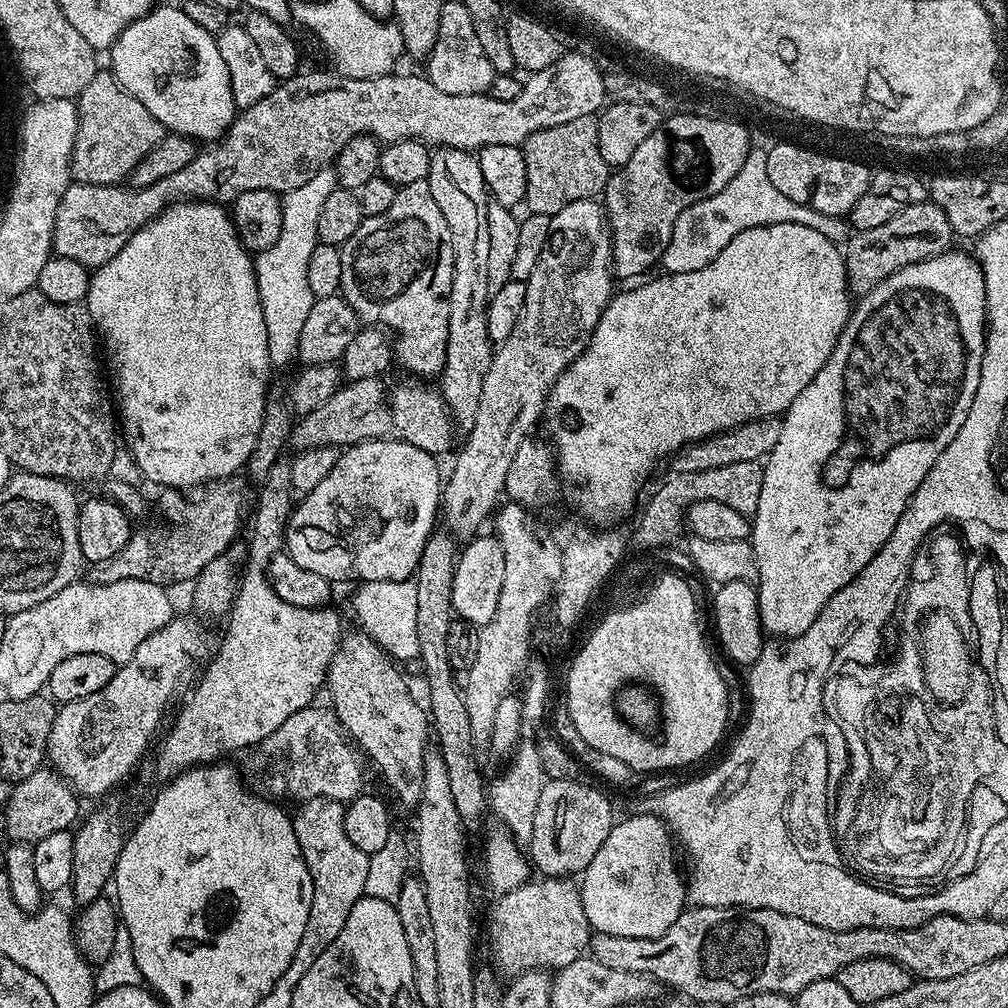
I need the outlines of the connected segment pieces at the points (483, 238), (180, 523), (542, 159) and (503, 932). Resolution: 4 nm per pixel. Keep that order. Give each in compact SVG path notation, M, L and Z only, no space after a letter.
M437 147L430 158L430 170L427 178L430 194L434 194L434 202L438 202L438 210L442 210L442 218L446 218L446 226L450 230L450 238L454 246L454 278L450 286L448 301L450 302L450 334L446 338L446 362L438 374L438 391L452 414L453 425L467 434L474 430L474 418L478 418L478 402L482 398L482 382L486 378L486 370L490 370L494 345L490 338L490 330L486 330L486 310L488 309L488 256L490 255L490 234L486 223L488 209L488 188L482 178L482 166L473 153L457 148Z
M237 474L235 476L228 476L225 480L213 480L211 482L205 483L203 485L204 492L197 491L195 494L197 496L192 496L187 500L185 493L183 491L174 488L164 488L161 491L160 496L160 512L169 520L172 524L160 524L157 528L152 528L149 532L140 532L140 530L133 531L130 542L126 542L126 546L122 546L122 550L118 550L118 554L114 554L114 558L106 558L106 562L98 562L97 564L91 565L90 571L92 571L92 576L90 576L91 583L93 584L109 584L110 582L122 582L123 580L145 580L146 582L154 582L155 584L163 584L165 586L173 586L172 584L180 584L183 580L188 580L187 582L195 581L196 577L200 575L200 571L204 569L207 564L214 562L214 558L218 558L223 555L228 549L235 543L237 543L238 537L236 536L240 532L240 527L245 527L246 524L246 509L250 504L250 492L248 496L248 488L250 489L250 484L243 475Z
M596 116L574 118L562 126L550 126L530 134L523 145L526 158L526 194L524 204L529 213L552 217L570 202L599 197L608 184L610 169L598 150L598 119Z
M532 878L527 884L519 884L514 890L495 897L496 901L488 908L488 948L492 951L491 963L505 977L515 978L523 972L537 970L559 970L570 966L570 962L578 962L578 958L589 951L593 929L588 926L586 910L582 910L579 887L572 883L568 878Z

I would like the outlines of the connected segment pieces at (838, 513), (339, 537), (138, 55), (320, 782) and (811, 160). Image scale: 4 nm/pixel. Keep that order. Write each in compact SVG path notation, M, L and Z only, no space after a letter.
M949 250L938 254L934 258L926 258L922 262L914 262L910 266L902 266L902 270L890 274L890 278L878 282L878 286L874 286L874 290L870 290L864 296L859 297L855 301L851 318L848 319L846 326L842 330L842 334L836 340L836 345L830 354L830 358L826 358L826 366L822 366L822 370L818 370L818 374L810 382L810 386L806 386L806 390L802 390L802 394L798 394L798 398L794 398L794 402L788 407L787 412L783 413L780 420L778 442L775 444L772 453L763 461L764 481L762 482L762 494L758 494L758 510L756 511L756 515L751 517L750 520L750 539L752 549L754 550L754 558L756 559L756 580L758 581L755 585L755 590L756 597L758 598L758 606L760 607L760 626L764 629L765 633L772 635L773 632L776 638L791 638L793 636L801 636L806 630L810 630L810 626L816 621L818 614L822 614L826 602L830 602L830 598L834 598L834 594L838 594L838 590L842 590L842 586L846 586L851 582L866 566L866 562L870 562L870 558L874 558L874 554L878 554L878 550L882 550L882 546L886 546L890 534L894 534L894 526L898 522L898 518L902 518L902 514L908 508L908 503L914 494L914 490L918 490L918 486L922 486L922 478L926 478L926 474L930 474L930 466L934 466L934 462L938 462L938 454L942 454L942 450L946 450L946 446L950 446L954 434L958 434L958 430L962 430L962 422L966 422L966 414L970 414L970 406L974 402L974 394L978 390L978 382L982 374L984 338L988 322L986 282L980 269L980 262L976 259L975 255L968 253L967 256L964 252L956 251Z
M364 440L360 444L353 444L341 451L334 462L334 470L314 486L314 490L293 507L292 517L288 519L288 527L284 534L284 548L288 556L294 558L298 566L304 570L311 570L314 574L322 574L322 578L333 582L339 580L407 580L413 575L422 558L422 550L426 542L432 536L438 524L438 513L442 508L442 472L437 457L431 456L426 450L418 450L418 446L410 446L410 442L398 442L397 440Z
M183 7L153 8L122 30L111 46L110 55L110 71L116 81L134 94L134 98L138 98L138 102L142 102L142 106L146 106L146 110L150 110L169 133L190 136L197 142L216 142L227 132L234 119L230 73L226 70L226 62L222 62L222 54L218 54L215 35L202 30L198 22L186 18Z
M309 706L298 710L298 714L290 714L270 738L251 749L252 761L248 768L253 778L265 788L263 791L277 801L330 798L347 802L361 795L363 788L360 787L364 784L361 753L341 728L336 713L327 707L316 707Z
M789 142L773 143L773 148L767 149L768 157L766 158L766 174L770 174L770 182L786 198L794 198L802 206L810 206L810 210L818 210L818 214L827 216L847 217L849 210L866 194L866 186L870 186L872 181L873 169L867 168L867 163L859 159L848 159L846 157L833 156L827 152L816 151L814 148L806 148L802 145Z

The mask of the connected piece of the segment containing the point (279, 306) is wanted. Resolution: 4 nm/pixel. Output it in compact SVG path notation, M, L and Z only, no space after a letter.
M329 166L318 170L310 182L298 186L298 190L290 190L283 193L282 199L282 234L278 234L278 242L270 246L270 250L262 250L255 253L256 281L258 282L258 294L262 302L262 318L266 318L266 350L268 351L268 363L273 369L284 368L291 360L297 359L298 337L302 334L302 325L310 314L310 306L314 306L316 296L311 292L310 279L307 271L310 270L311 255L318 243L318 210L322 210L326 198L338 187L336 182L335 167Z

